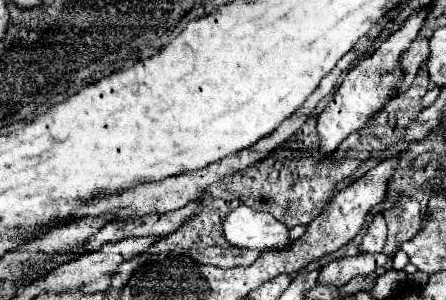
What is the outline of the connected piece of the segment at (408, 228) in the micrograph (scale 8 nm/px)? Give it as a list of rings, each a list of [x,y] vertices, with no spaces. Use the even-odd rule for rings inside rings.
[[[397,192],[397,196],[403,210],[383,210],[383,216],[389,226],[389,238],[383,248],[387,256],[395,256],[395,252],[401,248],[401,242],[411,240],[421,226],[421,208],[417,198],[405,192]]]

